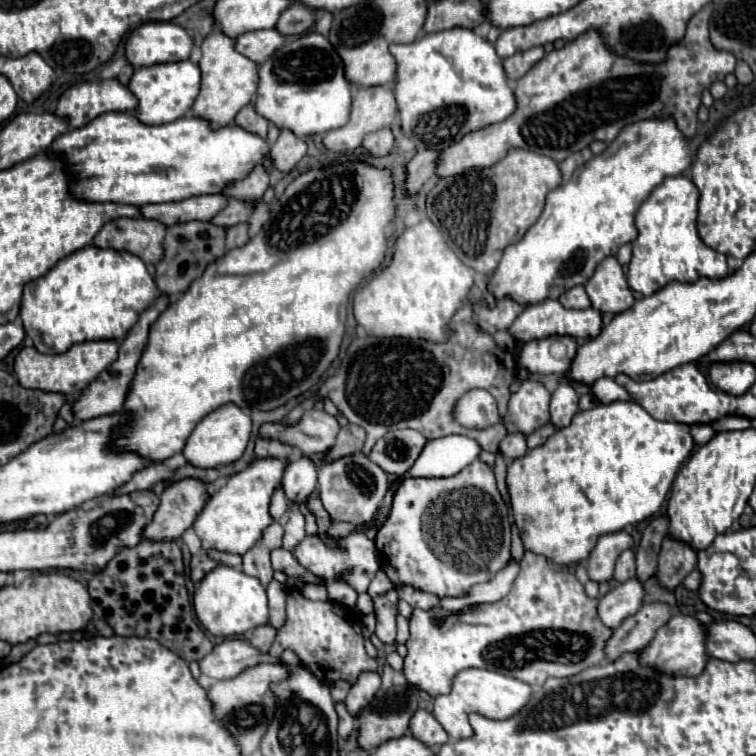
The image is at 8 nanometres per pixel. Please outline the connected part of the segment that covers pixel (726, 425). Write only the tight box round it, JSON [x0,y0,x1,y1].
[711,415,751,432]

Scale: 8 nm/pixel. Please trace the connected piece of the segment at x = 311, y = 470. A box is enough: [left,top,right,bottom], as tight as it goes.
[282,457,318,505]

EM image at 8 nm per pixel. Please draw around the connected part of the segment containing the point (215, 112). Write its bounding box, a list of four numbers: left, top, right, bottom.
[190,31,258,125]

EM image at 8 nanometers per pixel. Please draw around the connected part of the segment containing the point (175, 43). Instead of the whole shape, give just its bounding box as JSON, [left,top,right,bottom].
[126,23,192,67]

